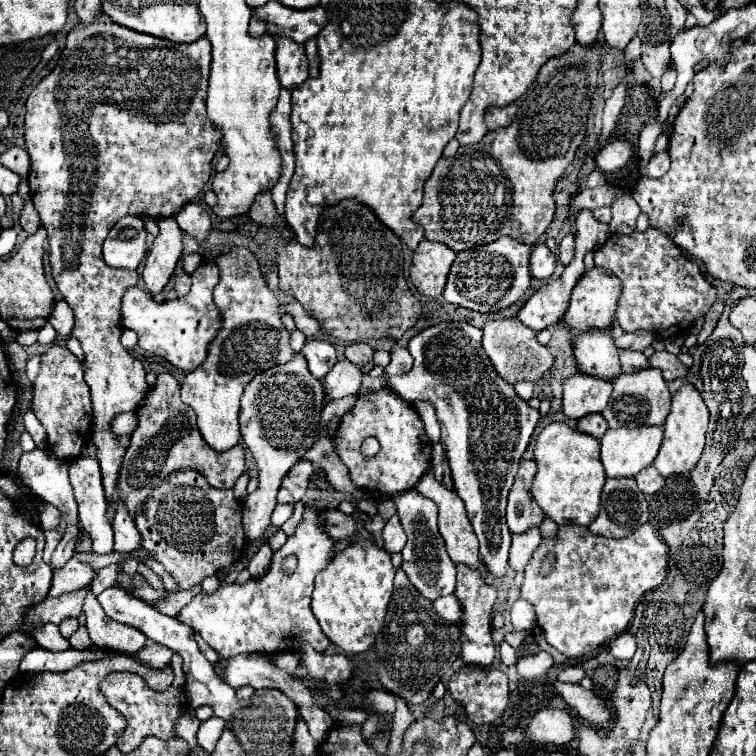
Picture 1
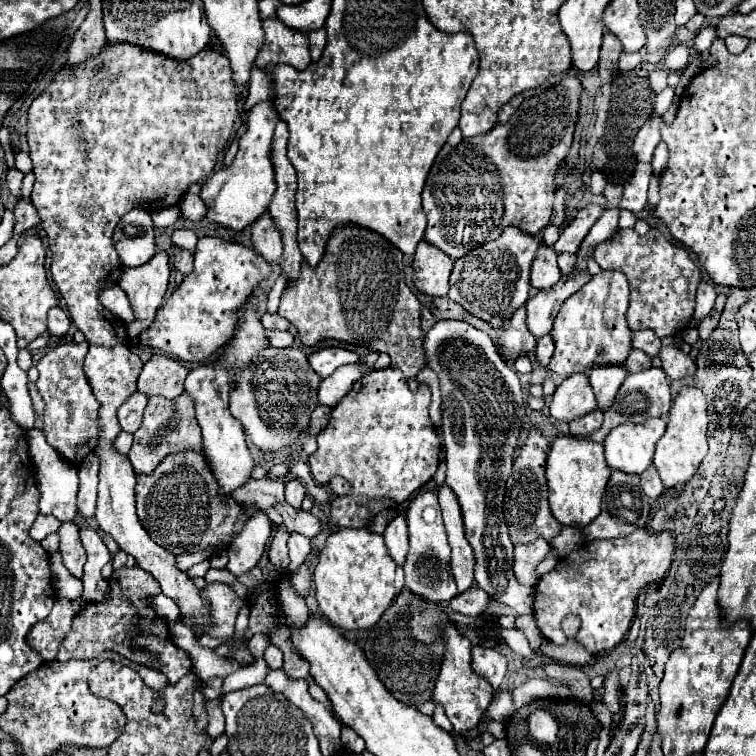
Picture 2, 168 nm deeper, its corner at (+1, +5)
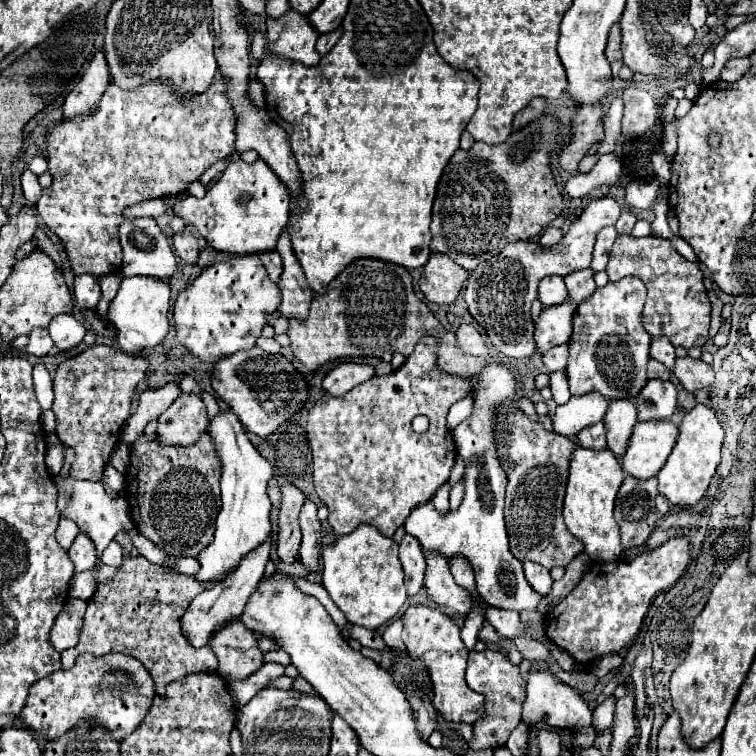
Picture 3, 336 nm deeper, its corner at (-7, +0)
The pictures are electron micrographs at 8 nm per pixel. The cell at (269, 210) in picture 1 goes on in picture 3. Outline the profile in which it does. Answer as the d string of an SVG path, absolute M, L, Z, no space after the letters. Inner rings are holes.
M273 250L271 254L259 254L259 258L261 258L263 266L267 268L269 278L277 284L277 282L279 282L279 276L281 276L281 272L283 272L283 262L281 262L279 252L277 252L277 250Z

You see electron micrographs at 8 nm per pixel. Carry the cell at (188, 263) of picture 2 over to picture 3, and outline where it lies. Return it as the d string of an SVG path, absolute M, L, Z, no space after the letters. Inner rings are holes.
M183 230L181 234L173 234L173 248L177 252L177 256L185 262L197 262L199 256L199 244L197 238L191 230Z

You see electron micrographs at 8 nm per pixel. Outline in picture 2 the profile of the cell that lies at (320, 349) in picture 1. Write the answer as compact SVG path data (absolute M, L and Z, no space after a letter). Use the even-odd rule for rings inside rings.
M323 347L315 353L309 355L309 363L311 367L321 375L321 377L329 377L339 365L347 365L347 363L357 363L357 355L341 349L341 347Z

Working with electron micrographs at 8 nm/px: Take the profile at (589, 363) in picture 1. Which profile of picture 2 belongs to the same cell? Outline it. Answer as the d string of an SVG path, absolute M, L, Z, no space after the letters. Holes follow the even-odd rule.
M593 365L589 371L591 387L595 389L595 395L599 397L599 409L607 409L611 401L615 399L615 393L623 379L627 377L627 371L623 365Z

